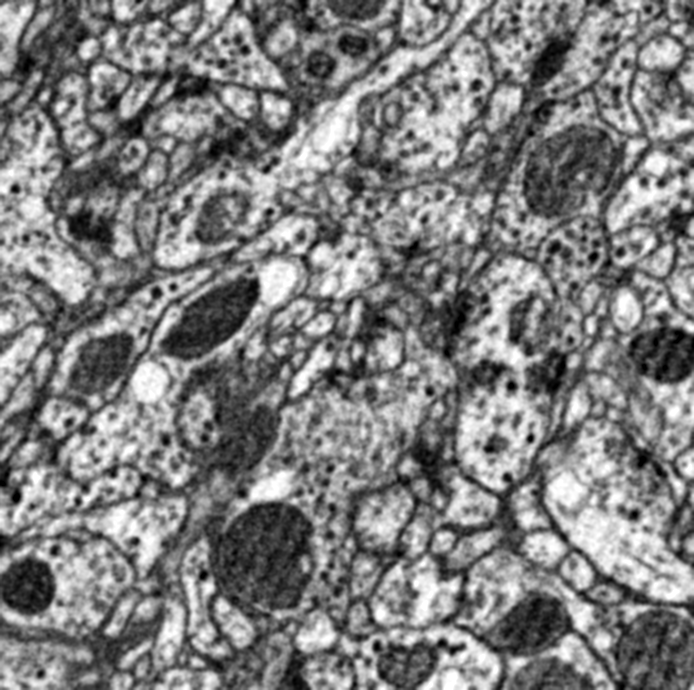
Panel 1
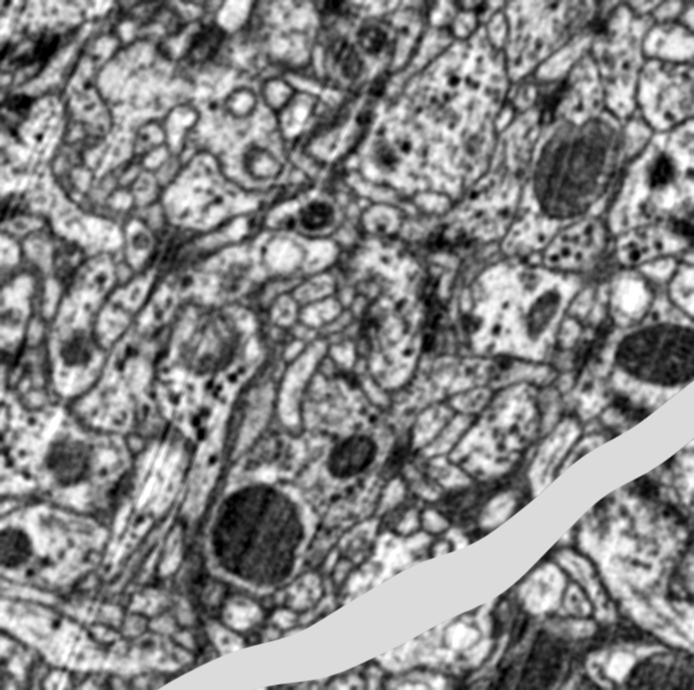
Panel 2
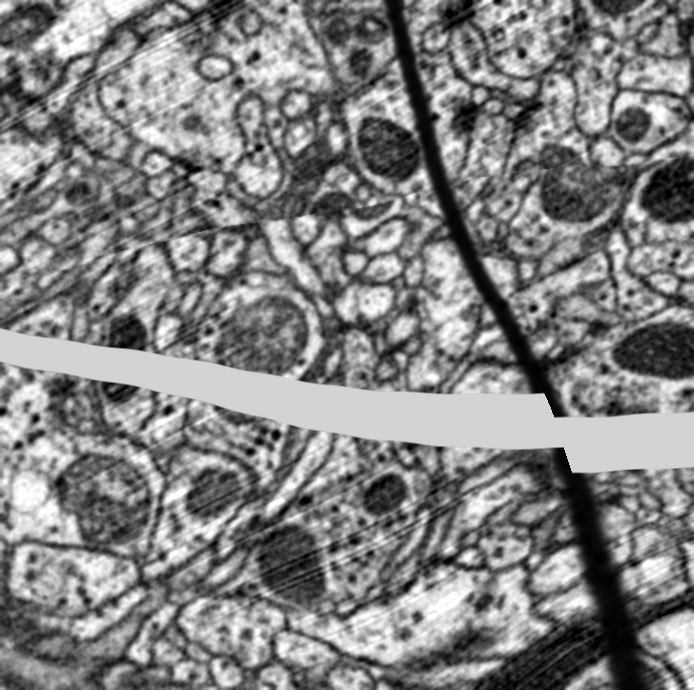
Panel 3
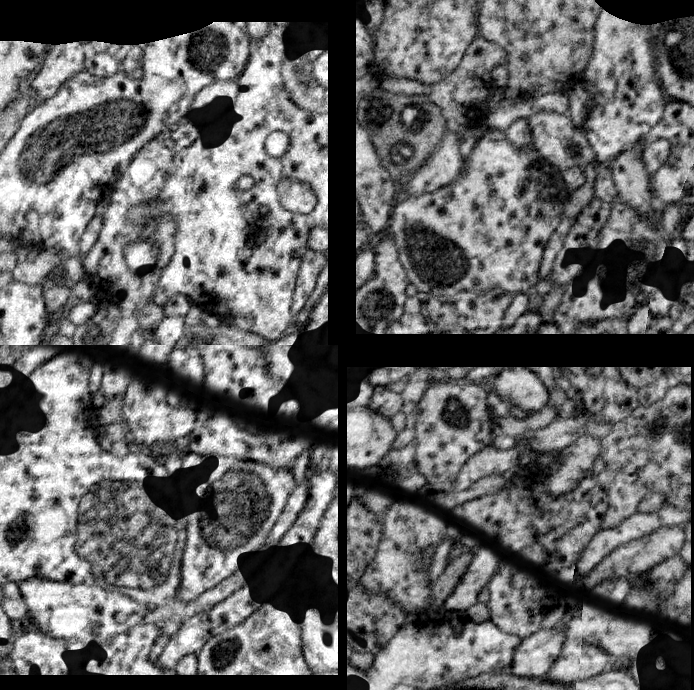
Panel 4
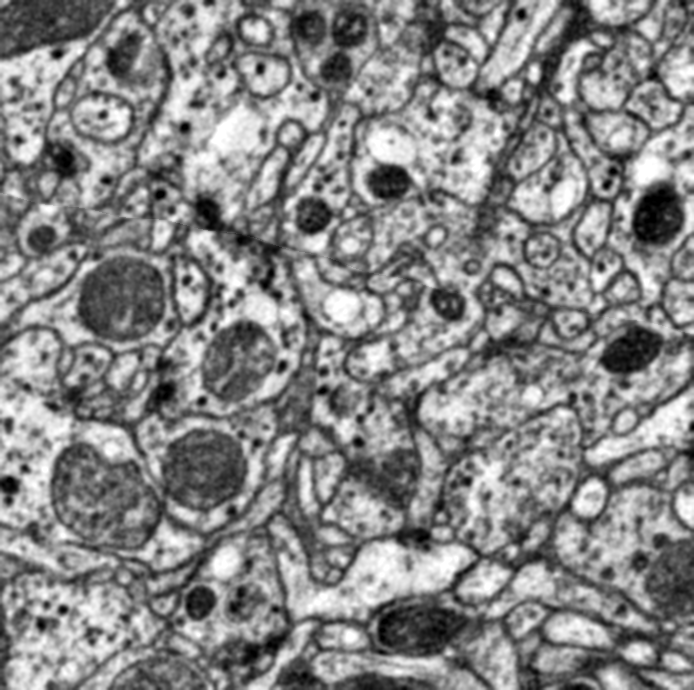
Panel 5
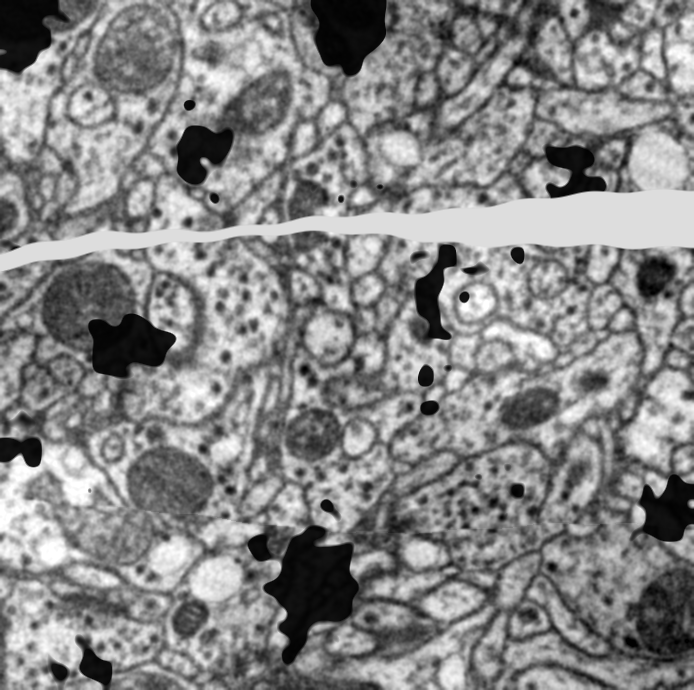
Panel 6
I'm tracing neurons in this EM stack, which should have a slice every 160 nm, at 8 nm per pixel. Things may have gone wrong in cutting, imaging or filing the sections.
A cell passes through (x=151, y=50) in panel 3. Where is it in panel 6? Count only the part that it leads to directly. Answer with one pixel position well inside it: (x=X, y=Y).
(x=241, y=91)

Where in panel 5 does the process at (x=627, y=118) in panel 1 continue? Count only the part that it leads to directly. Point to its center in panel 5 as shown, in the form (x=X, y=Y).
(x=629, y=62)

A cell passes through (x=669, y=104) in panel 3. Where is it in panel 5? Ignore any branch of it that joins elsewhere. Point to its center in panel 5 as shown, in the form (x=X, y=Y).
(x=649, y=101)

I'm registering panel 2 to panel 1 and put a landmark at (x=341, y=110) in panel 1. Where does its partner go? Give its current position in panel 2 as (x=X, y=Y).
(x=366, y=103)

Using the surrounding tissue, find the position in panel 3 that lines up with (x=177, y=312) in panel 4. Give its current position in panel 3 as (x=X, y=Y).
(x=157, y=179)

